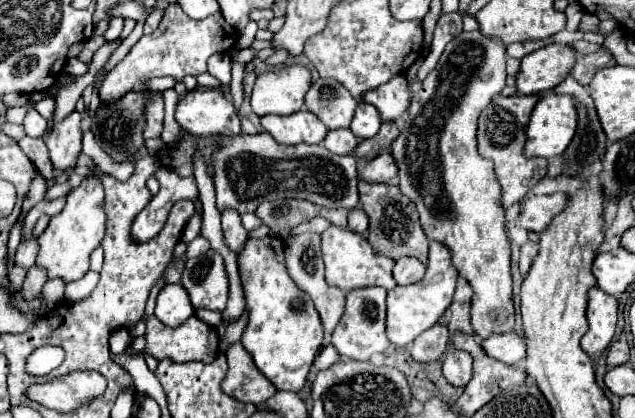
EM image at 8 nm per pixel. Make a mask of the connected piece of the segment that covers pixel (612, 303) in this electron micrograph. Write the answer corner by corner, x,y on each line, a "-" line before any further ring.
592,287
588,291
588,333
582,337
582,349
590,357
602,355
602,351
610,345
614,331
616,331
616,315
618,315
618,301
614,295

